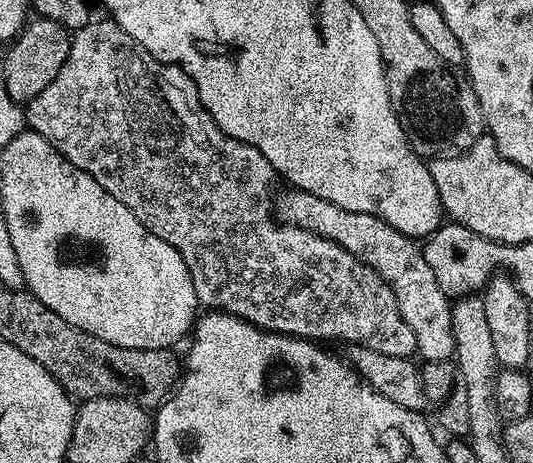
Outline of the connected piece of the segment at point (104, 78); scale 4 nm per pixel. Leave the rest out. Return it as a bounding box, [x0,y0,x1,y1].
[24,21,417,358]

